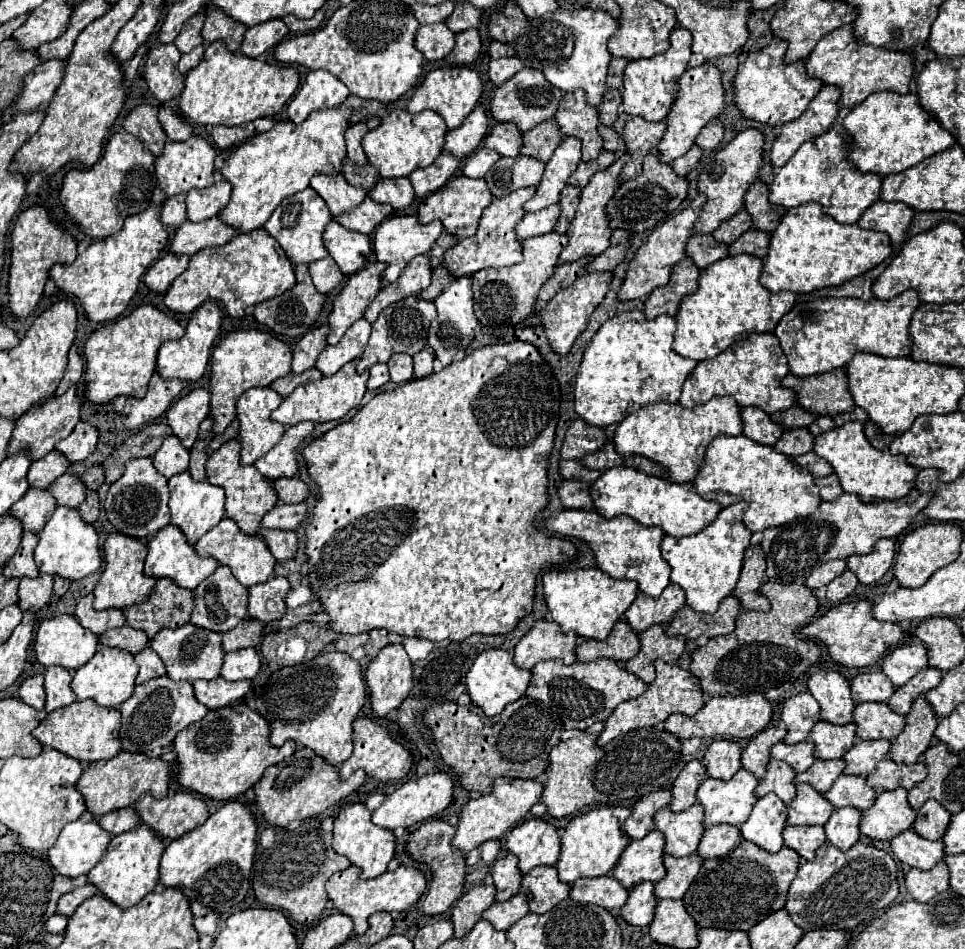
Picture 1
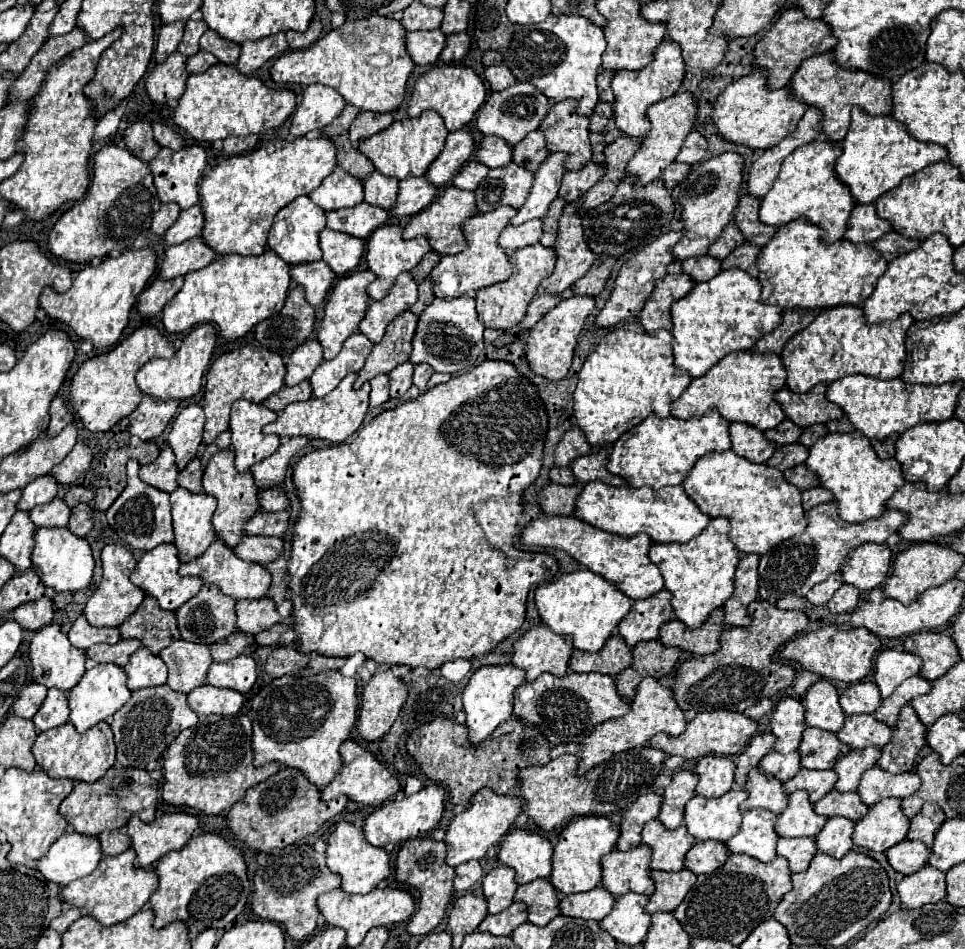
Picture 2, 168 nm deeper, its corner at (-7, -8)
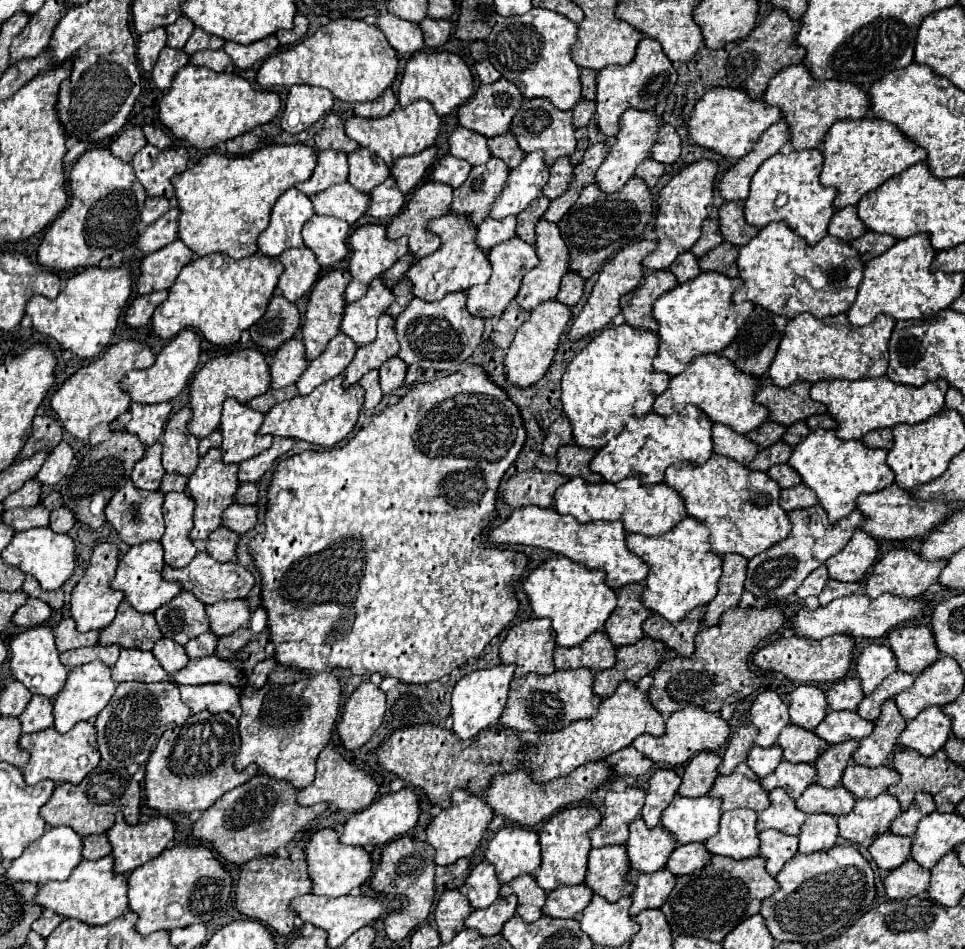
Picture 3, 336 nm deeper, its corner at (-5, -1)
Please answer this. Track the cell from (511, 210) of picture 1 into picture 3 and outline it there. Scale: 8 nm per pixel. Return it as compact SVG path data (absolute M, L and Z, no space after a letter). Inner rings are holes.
M444 214L436 220L428 222L428 230L434 232L440 238L440 248L426 256L424 260L418 260L408 272L406 272L406 280L412 284L412 294L420 300L426 302L434 302L440 300L442 296L450 294L450 292L464 292L470 286L476 284L486 284L492 268L490 262L486 258L486 254L474 244L474 236L476 236L476 226L472 226L466 216L454 216L454 214Z

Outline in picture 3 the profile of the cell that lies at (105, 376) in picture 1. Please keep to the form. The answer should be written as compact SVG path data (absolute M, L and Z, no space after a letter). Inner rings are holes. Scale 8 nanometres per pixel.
M122 340L114 346L110 346L100 358L92 360L88 366L80 368L74 376L70 376L62 388L54 394L50 408L58 414L62 426L74 436L74 438L88 438L92 428L100 424L110 424L116 420L122 412L130 408L130 398L120 390L120 380L130 370L142 370L150 368L154 364L152 350L134 340Z

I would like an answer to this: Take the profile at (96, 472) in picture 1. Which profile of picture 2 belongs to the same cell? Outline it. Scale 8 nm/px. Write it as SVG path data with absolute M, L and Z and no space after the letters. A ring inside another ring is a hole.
M72 485L70 491L64 495L64 499L66 499L66 503L70 503L70 507L76 507L76 505L82 503L82 501L92 503L94 491L88 489L88 487L84 487L84 485Z

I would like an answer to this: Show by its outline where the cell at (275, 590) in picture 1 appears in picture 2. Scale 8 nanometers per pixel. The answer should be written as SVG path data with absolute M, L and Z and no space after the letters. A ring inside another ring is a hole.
M262 597L254 601L248 599L238 601L236 615L238 615L238 629L250 635L270 629L272 625L282 621L282 615L276 611L276 603L270 597Z

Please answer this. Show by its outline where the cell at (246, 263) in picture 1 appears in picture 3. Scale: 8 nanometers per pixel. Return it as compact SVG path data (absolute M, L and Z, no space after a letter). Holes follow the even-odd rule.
M208 254L188 262L174 284L168 290L168 298L154 310L152 330L156 336L170 340L178 332L190 328L200 332L208 342L216 346L228 346L240 340L240 334L248 330L266 312L272 298L282 264L276 258L254 254L242 260L234 260L228 254Z

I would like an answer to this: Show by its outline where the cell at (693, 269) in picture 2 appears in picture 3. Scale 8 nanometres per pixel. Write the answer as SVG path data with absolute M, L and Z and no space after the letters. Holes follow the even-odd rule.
M682 252L682 254L670 264L668 270L676 276L678 284L680 284L680 282L686 282L686 280L692 280L694 276L700 274L698 258L696 258L694 254L690 254L690 252Z

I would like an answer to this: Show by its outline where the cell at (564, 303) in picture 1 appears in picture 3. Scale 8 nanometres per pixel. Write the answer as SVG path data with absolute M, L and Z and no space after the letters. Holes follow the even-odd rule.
M548 300L540 306L536 306L532 312L530 312L530 318L518 328L516 332L516 338L514 342L510 344L510 348L506 350L504 354L504 374L506 374L506 380L516 386L516 388L526 388L526 386L532 386L536 384L544 372L548 370L548 366L552 364L552 358L554 358L554 352L558 348L558 340L566 328L570 320L570 308L556 302L556 300Z

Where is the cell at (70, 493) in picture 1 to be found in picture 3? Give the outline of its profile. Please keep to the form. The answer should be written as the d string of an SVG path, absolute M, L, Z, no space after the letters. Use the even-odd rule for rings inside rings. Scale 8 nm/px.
M40 504L32 508L14 508L14 510L4 510L2 512L2 522L10 526L14 532L38 528L38 526L48 526L50 512L42 508Z

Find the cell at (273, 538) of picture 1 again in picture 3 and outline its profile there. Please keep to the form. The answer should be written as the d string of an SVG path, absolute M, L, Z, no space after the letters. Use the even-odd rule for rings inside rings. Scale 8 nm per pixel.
M220 526L216 528L216 532L212 532L212 536L208 536L208 540L204 542L204 550L216 562L230 562L236 558L236 542L238 542L238 534Z

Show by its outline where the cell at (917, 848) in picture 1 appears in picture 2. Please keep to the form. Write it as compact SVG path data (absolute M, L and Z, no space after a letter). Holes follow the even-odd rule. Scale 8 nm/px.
M904 839L896 847L890 847L886 851L886 857L896 871L900 871L902 875L912 875L914 871L920 871L922 865L926 865L926 859L930 857L930 847L918 841Z

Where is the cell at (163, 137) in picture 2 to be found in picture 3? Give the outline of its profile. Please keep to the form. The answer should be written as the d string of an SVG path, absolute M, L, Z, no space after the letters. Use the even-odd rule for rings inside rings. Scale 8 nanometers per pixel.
M146 124L142 130L144 130L144 136L146 136L148 144L152 144L156 148L162 148L162 150L172 146L172 140L170 140L170 136L164 130L160 130L160 128L152 126L152 124Z

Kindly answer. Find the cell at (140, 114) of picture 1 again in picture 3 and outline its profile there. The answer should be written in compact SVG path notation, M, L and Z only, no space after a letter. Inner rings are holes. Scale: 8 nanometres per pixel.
M128 126L128 128L122 130L122 134L120 134L118 138L112 140L110 152L112 152L116 158L120 158L120 160L130 162L132 156L134 156L140 148L144 148L144 146L146 146L146 138L144 138L144 134L142 134L142 128L138 128L138 126Z

